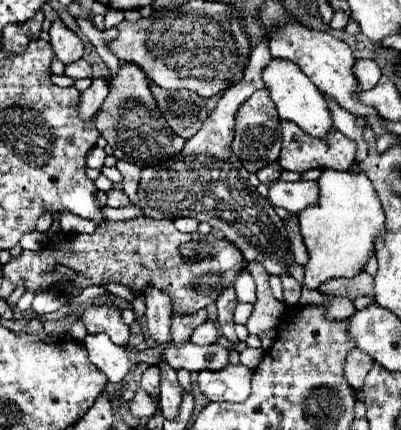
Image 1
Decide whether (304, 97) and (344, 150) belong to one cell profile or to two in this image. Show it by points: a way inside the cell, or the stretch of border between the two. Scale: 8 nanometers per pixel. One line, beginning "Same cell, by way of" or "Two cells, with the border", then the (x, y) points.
Two cells, with the border (307, 134), (309, 134), (310, 137), (318, 138), (319, 140), (327, 140), (327, 138), (331, 136), (332, 131), (336, 129)

